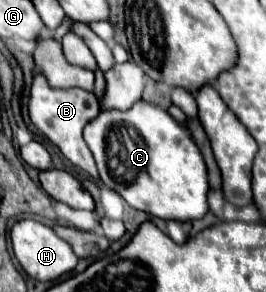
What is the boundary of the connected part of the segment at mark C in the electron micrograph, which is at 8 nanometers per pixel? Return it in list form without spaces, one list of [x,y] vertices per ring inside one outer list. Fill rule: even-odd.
[[[138,101],[130,111],[114,111],[102,109],[100,115],[86,125],[84,139],[96,159],[100,179],[106,187],[116,191],[130,207],[144,211],[148,215],[160,217],[164,221],[194,221],[202,219],[208,213],[208,173],[202,155],[194,139],[182,129],[164,109],[150,105],[146,101]]]

